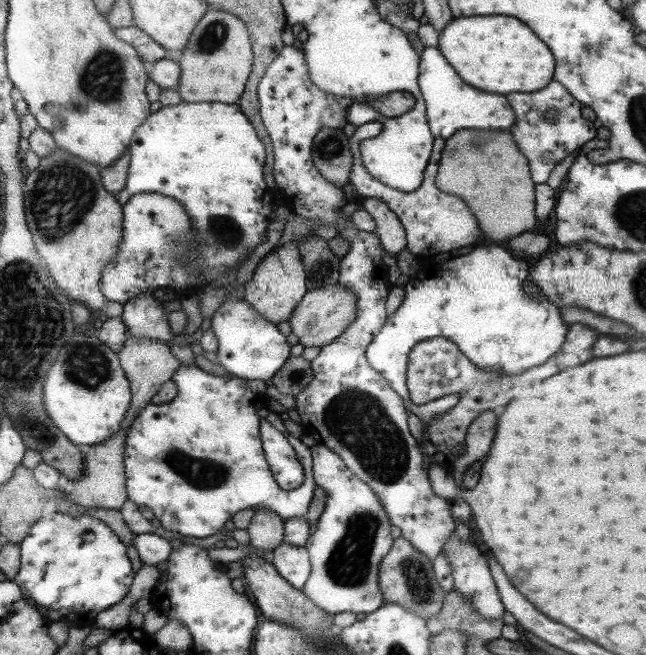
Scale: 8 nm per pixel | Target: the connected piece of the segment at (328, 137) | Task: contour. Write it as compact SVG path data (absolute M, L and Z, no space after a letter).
M322 128L314 137L311 156L319 174L327 182L343 190L351 179L351 169L354 167L351 141L343 129Z

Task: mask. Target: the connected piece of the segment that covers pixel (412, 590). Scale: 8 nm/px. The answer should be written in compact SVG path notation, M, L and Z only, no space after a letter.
M402 537L394 540L391 551L380 565L379 586L384 603L399 604L408 612L416 613L426 620L442 611L447 595L443 586L436 580L433 562L422 552L418 552L411 541Z

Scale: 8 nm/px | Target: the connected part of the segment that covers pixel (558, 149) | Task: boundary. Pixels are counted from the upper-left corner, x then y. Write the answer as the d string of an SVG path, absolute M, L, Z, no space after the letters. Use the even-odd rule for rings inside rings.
M558 82L548 84L548 88L544 88L540 92L512 94L512 96L508 96L508 100L512 100L512 108L516 108L516 116L520 116L516 120L516 128L512 128L512 132L516 132L516 144L520 144L520 148L524 148L524 156L528 156L528 160L532 160L532 177L536 185L544 184L548 180L550 172L554 170L556 164L562 162L562 158L579 150L592 138L597 138L596 128L588 120L584 120L580 114L582 104L578 100L574 100L574 96L568 94L568 90ZM548 110L556 112L554 123L550 123L544 117Z

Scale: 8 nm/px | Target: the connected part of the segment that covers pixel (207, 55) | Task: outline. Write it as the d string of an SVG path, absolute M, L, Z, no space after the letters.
M210 7L192 31L188 47L182 51L182 57L177 62L182 73L176 89L185 102L235 104L246 90L246 82L252 72L254 52L250 30L238 16Z

